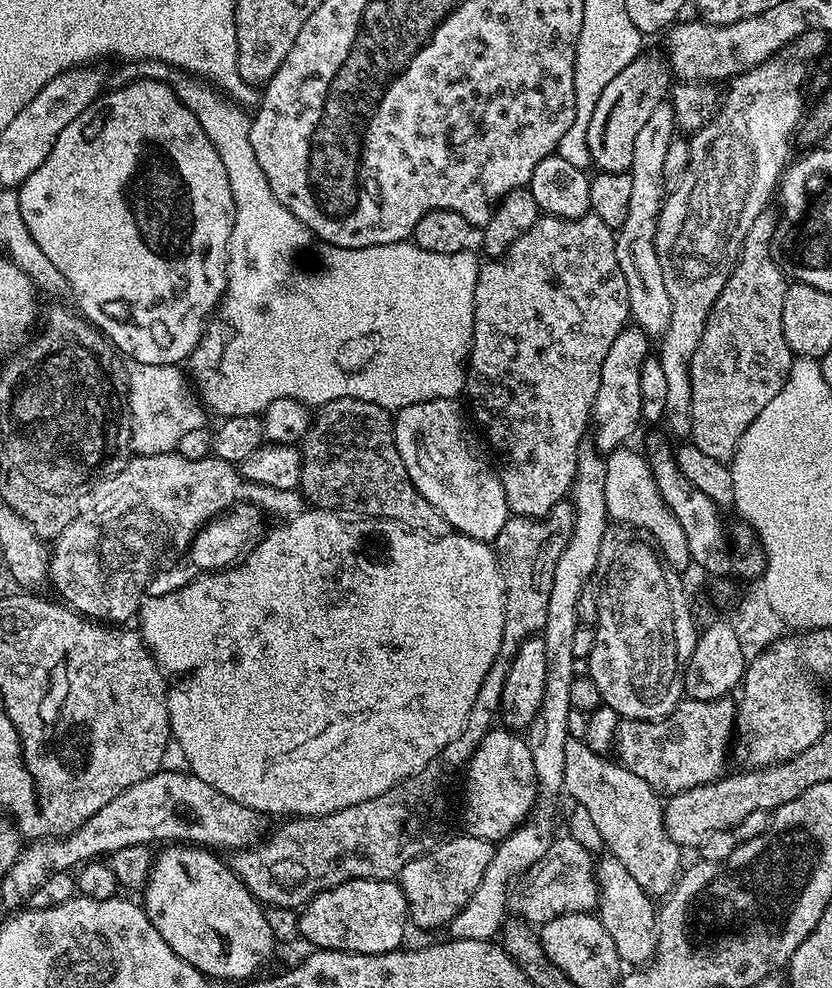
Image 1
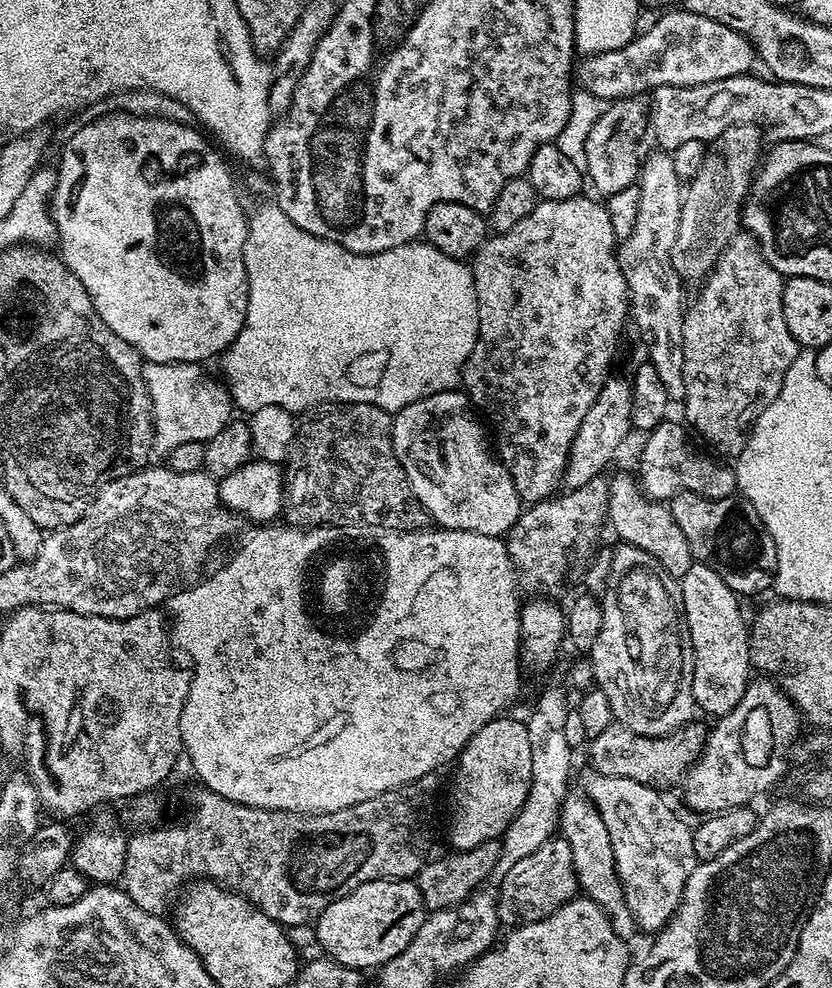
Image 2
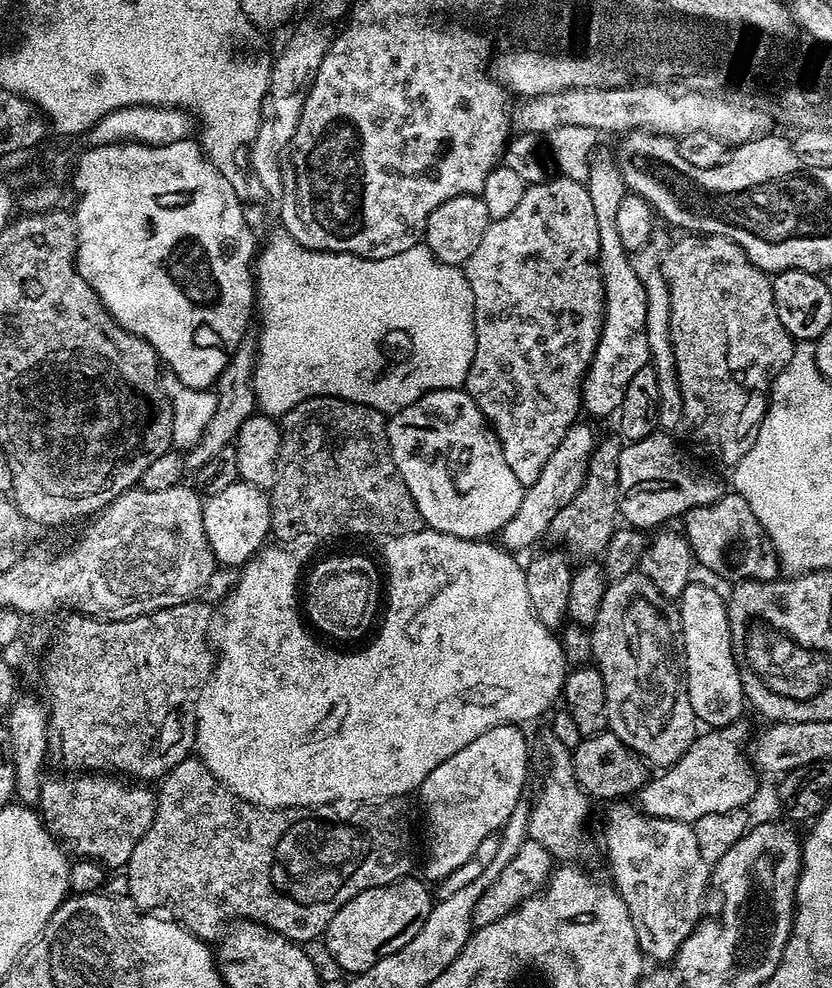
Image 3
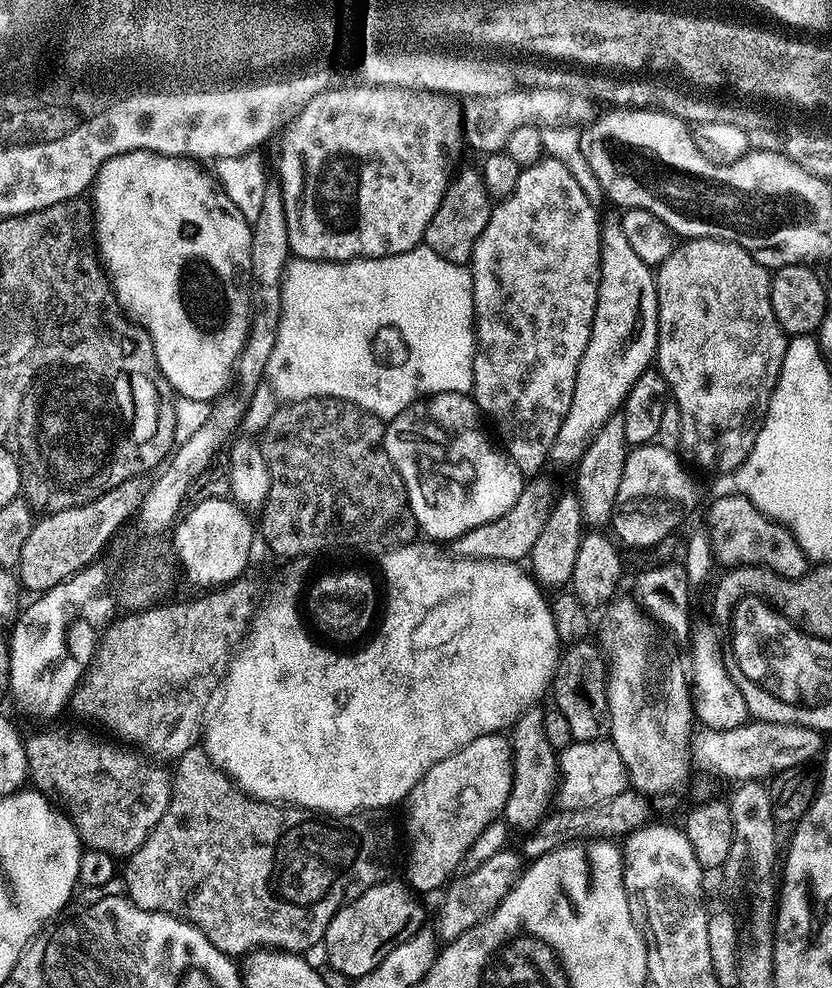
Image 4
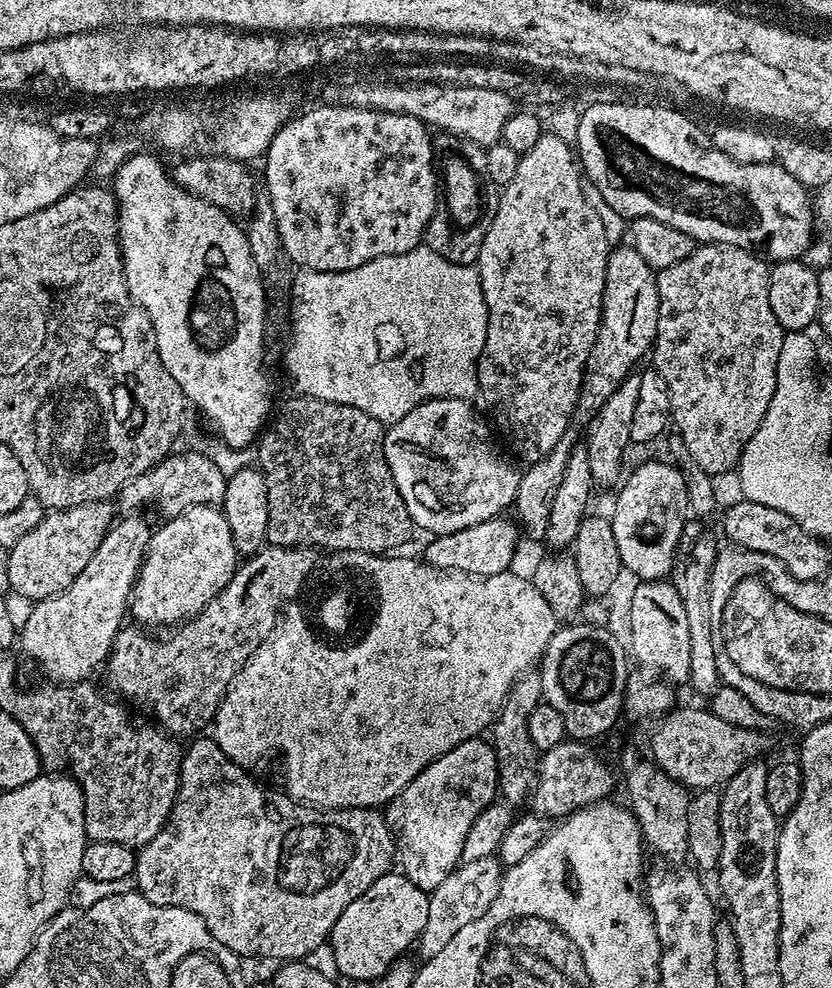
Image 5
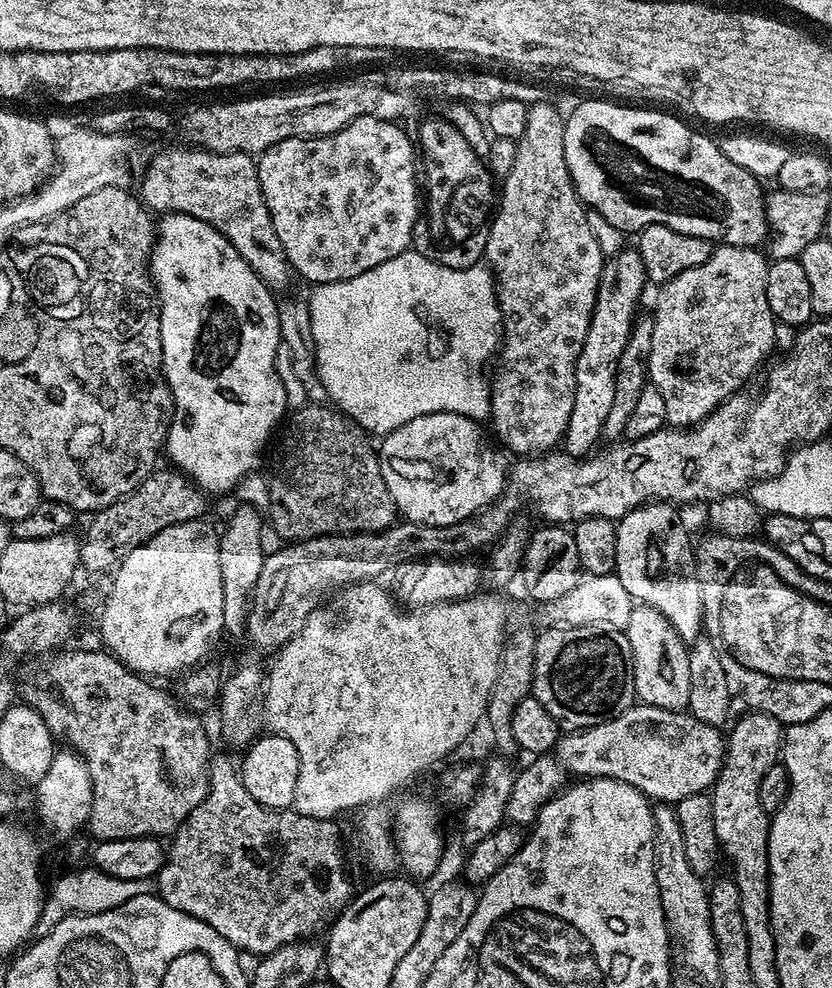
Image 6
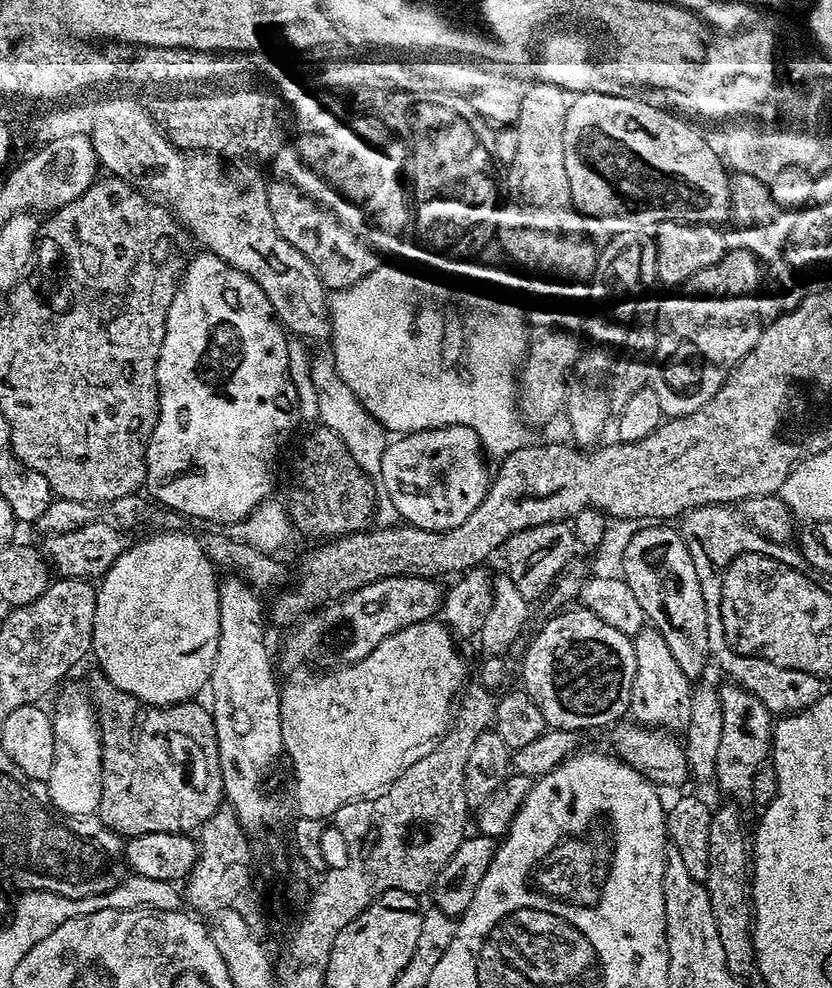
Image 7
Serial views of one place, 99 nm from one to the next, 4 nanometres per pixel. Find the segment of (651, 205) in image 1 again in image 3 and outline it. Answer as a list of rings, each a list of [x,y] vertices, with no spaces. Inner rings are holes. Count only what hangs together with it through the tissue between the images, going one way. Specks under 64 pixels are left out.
[[[662,228],[655,229],[648,244],[642,251],[633,253],[631,257],[634,272],[646,289],[646,338],[650,348],[649,361],[658,377],[658,392],[662,399],[659,402],[659,424],[660,428],[666,432],[672,432],[674,428],[681,427],[684,418],[681,386],[677,380],[674,362],[673,340],[670,338],[670,294],[664,272],[661,270],[661,262],[671,243],[671,237],[668,237]]]

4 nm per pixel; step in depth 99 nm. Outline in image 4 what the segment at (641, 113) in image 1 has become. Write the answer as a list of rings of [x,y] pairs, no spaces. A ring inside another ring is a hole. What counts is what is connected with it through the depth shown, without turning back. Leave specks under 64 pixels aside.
[[[620,216],[603,217],[600,226],[600,285],[594,310],[594,322],[590,330],[590,342],[586,342],[586,354],[582,354],[582,362],[578,362],[578,378],[574,382],[574,398],[570,398],[570,410],[566,410],[566,418],[558,430],[558,438],[554,438],[551,459],[560,464],[579,465],[586,454],[590,442],[606,426],[608,419],[617,415],[624,407],[624,399],[630,394],[638,377],[653,367],[656,359],[656,343],[658,342],[658,294],[653,269],[630,247],[626,233],[620,225]]]

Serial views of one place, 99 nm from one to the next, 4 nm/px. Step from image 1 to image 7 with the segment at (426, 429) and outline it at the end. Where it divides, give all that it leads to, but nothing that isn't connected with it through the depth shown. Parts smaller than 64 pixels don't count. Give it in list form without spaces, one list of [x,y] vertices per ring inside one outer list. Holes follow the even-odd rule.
[[[446,426],[445,428],[435,428],[434,430],[422,430],[421,432],[409,432],[407,434],[401,435],[399,438],[393,439],[391,443],[388,445],[388,449],[384,451],[382,454],[382,466],[380,467],[380,474],[378,477],[379,483],[382,485],[384,483],[384,488],[386,491],[388,491],[388,500],[390,503],[392,503],[392,508],[394,511],[397,512],[398,515],[401,517],[399,518],[403,523],[405,524],[412,524],[416,528],[421,528],[422,530],[438,530],[441,532],[442,530],[450,530],[454,526],[462,526],[462,522],[466,522],[466,518],[470,518],[470,514],[474,514],[474,510],[477,508],[477,506],[480,505],[482,502],[482,498],[488,493],[488,485],[490,483],[490,468],[488,472],[488,468],[486,465],[484,465],[485,457],[482,455],[482,449],[480,447],[480,439],[478,438],[478,434],[474,430],[470,430],[466,426]]]

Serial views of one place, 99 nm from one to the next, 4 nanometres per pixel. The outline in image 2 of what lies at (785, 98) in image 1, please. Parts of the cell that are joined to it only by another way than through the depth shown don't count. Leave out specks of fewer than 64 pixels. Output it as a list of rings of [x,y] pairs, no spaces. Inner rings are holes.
[[[736,124],[708,144],[702,167],[683,189],[681,221],[674,241],[673,270],[684,282],[703,281],[711,272],[726,246],[742,228],[742,209],[752,177],[762,160],[762,132],[755,124]]]

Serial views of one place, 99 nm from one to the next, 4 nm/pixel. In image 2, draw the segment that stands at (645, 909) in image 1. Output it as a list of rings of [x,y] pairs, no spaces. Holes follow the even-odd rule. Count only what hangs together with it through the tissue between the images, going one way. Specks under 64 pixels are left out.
[[[569,794],[560,806],[559,835],[570,846],[570,858],[574,862],[576,883],[579,891],[608,915],[612,921],[614,934],[621,938],[637,935],[638,929],[630,914],[630,906],[624,897],[624,887],[618,878],[614,846],[610,846],[610,834],[606,822],[598,814],[596,807],[583,794]]]

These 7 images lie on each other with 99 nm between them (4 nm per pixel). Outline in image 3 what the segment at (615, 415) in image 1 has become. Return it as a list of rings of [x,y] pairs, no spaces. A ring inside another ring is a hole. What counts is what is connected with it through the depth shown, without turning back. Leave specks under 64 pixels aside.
[[[583,422],[572,425],[571,430],[558,442],[558,450],[550,454],[546,466],[542,466],[542,474],[538,474],[538,482],[527,485],[522,498],[522,506],[518,506],[518,514],[506,522],[506,526],[498,533],[498,540],[509,553],[520,554],[523,548],[536,543],[543,535],[546,536],[552,527],[558,510],[582,490],[582,482],[588,473],[588,463],[592,458],[598,443],[598,436],[592,433],[592,428]]]

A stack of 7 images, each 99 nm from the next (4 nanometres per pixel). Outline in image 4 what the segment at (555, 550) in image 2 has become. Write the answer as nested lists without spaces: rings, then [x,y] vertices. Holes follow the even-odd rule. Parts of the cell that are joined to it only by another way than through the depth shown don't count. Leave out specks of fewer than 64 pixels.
[[[617,414],[608,419],[602,430],[598,430],[575,469],[574,494],[580,499],[580,519],[589,529],[600,530],[604,528],[603,524],[611,525],[612,511],[616,507],[616,495],[622,483],[623,467],[626,466],[629,451],[626,434],[622,430],[622,415]]]

